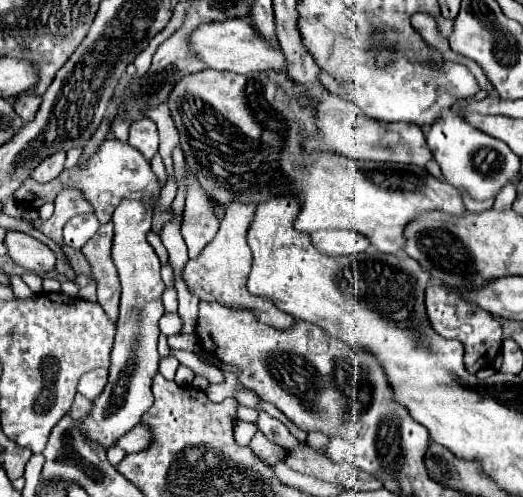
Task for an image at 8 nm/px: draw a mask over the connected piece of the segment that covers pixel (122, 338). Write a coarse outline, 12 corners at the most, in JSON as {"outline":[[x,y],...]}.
{"outline":[[123,199],[109,383],[79,429],[107,449],[153,405],[165,285],[153,205]]}

